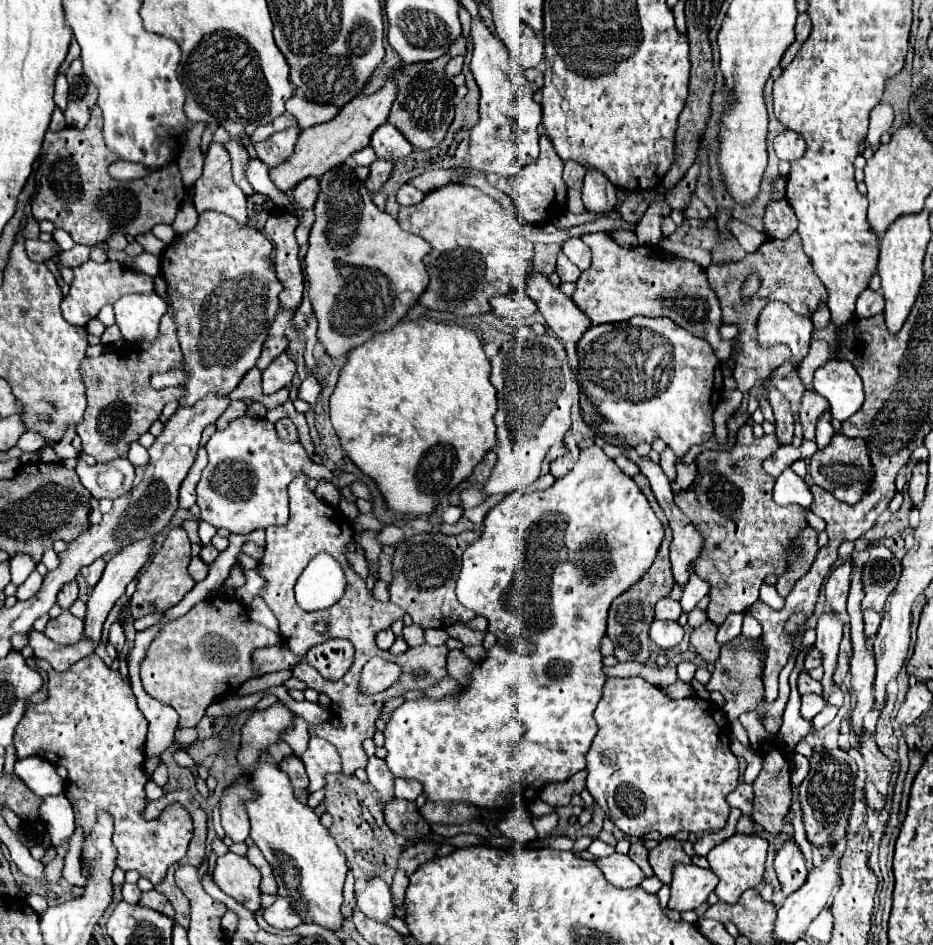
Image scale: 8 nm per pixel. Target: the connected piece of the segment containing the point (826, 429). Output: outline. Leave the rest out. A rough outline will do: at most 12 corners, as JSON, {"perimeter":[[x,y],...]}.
{"perimeter":[[824,410],[816,424],[818,450],[828,446],[834,434],[832,412]]}

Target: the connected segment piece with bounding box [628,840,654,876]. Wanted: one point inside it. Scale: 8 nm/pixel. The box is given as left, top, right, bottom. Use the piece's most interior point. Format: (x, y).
(638, 853)

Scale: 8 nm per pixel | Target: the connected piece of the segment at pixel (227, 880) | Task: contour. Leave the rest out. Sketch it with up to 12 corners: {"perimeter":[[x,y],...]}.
{"perimeter":[[220,856],[214,882],[260,910],[260,872],[244,856]]}

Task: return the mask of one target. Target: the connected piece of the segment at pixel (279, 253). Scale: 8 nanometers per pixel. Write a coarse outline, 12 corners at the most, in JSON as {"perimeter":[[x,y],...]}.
{"perimeter":[[270,214],[264,236],[276,248],[284,284],[280,310],[298,312],[304,262],[294,230],[298,218]]}

